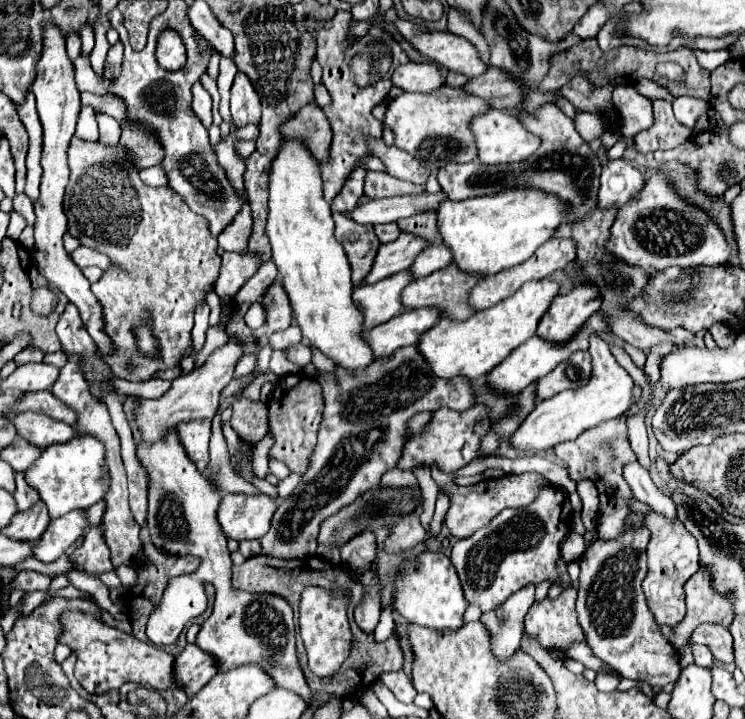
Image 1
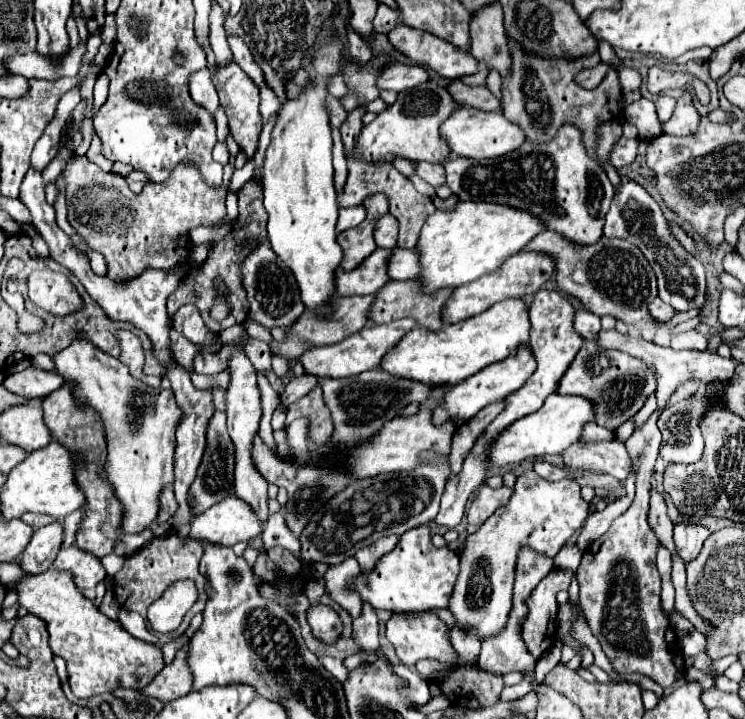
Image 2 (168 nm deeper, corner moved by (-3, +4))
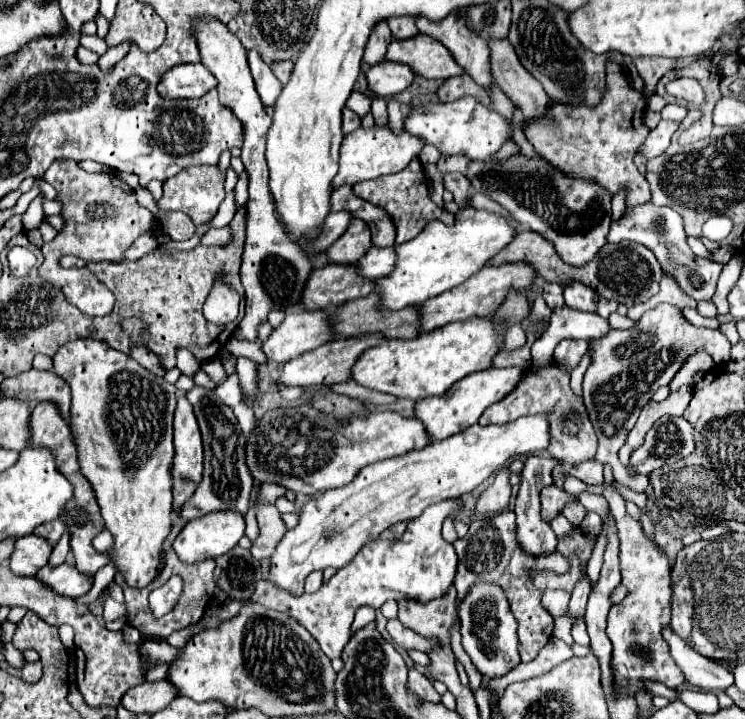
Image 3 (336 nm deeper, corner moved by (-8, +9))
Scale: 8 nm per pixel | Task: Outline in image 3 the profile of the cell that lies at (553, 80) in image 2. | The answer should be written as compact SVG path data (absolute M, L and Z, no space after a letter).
M611 61L607 63L607 93L597 107L591 109L553 103L545 117L529 121L525 135L543 159L547 159L553 167L559 167L559 171L579 175L579 179L591 179L611 191L611 195L625 189L625 205L637 207L651 199L645 175L641 175L633 165L637 147L649 135L649 127L643 125L645 107L647 97L631 89L621 67Z

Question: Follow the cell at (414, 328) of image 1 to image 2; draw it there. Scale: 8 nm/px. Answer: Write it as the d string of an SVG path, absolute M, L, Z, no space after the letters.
M410 318L394 320L390 324L372 324L372 326L362 328L360 332L356 332L354 336L350 336L338 344L318 346L318 348L306 350L300 356L300 362L306 370L306 374L312 374L312 376L330 376L330 378L354 376L354 374L360 374L364 370L378 368L378 364L382 362L382 356L386 356L386 352L390 352L390 348L394 348L394 344L398 344L398 340L402 340L402 336L406 332L410 332L412 328L416 328L416 324Z

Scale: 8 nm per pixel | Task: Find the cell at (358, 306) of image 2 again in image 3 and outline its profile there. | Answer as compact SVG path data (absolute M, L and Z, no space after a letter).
M299 311L287 313L279 327L261 343L269 361L287 363L305 351L311 351L331 339L325 311Z

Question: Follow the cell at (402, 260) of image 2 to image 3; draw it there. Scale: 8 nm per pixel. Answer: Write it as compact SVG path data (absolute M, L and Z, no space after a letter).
M371 247L367 251L367 255L363 255L363 259L359 259L355 263L355 267L359 269L359 275L365 279L379 279L391 273L391 269L395 267L397 259L395 259L395 249L393 247Z

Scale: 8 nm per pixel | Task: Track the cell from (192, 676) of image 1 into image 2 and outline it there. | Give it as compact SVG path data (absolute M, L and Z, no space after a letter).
M184 644L176 658L164 666L164 670L142 690L144 696L160 698L164 702L170 702L174 698L186 696L192 690L192 672L188 668L188 652L190 644Z

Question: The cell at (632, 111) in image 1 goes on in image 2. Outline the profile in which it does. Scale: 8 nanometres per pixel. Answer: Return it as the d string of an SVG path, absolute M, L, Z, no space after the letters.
M640 98L626 108L626 122L638 128L640 140L652 140L662 134L662 124L656 116L656 106L646 98Z

